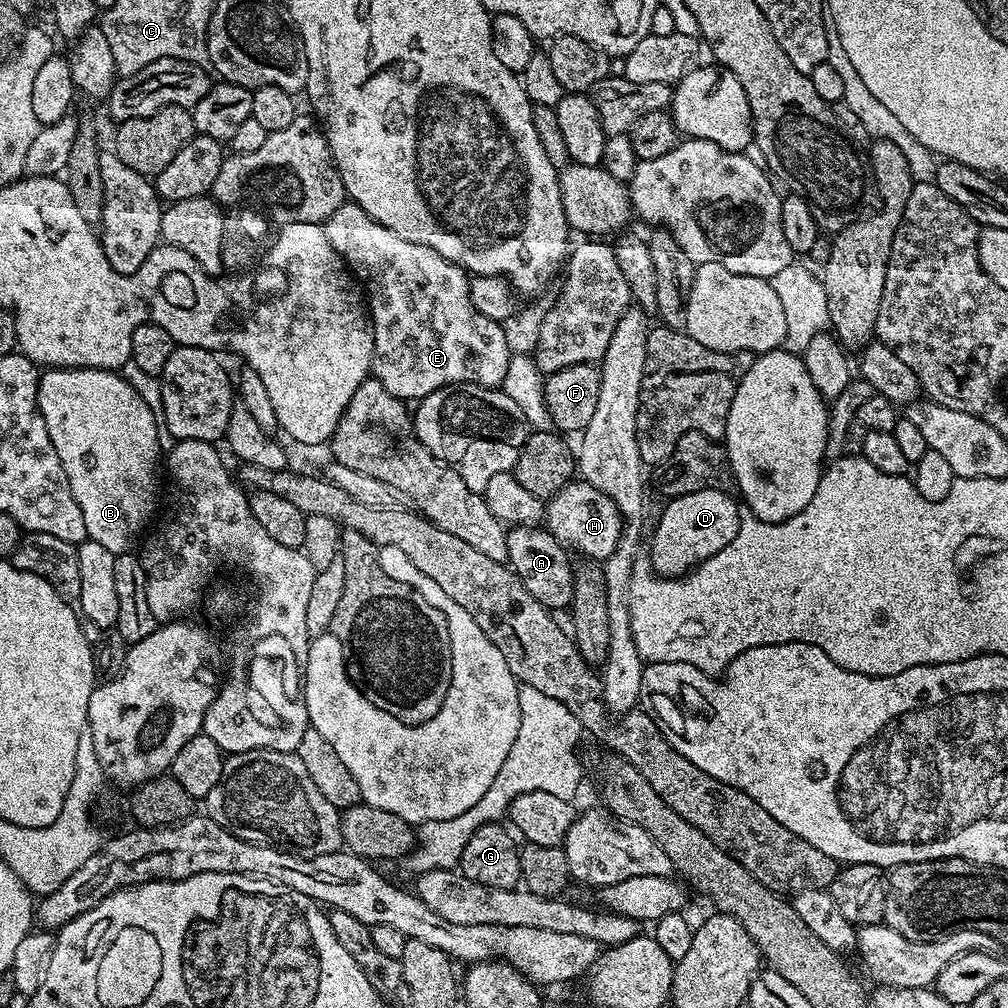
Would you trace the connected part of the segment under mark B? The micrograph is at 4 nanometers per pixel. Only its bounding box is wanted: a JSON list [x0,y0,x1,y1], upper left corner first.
[38,368,162,554]

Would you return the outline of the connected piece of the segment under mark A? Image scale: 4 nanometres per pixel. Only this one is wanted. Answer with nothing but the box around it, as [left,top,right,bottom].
[508,526,574,610]

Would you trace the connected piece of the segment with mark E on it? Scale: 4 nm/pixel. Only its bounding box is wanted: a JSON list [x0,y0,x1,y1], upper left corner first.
[322,202,510,402]

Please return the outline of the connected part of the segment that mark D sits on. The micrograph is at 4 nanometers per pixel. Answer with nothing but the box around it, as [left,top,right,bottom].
[650,490,742,578]

